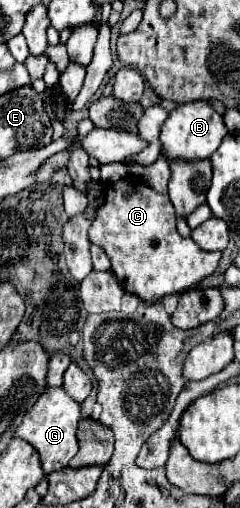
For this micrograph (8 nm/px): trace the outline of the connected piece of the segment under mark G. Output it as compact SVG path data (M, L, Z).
M50 388L46 390L36 406L32 406L26 414L22 424L16 430L16 436L26 440L34 446L34 450L40 454L40 466L44 474L52 474L64 466L76 456L78 452L78 438L76 438L76 426L80 422L80 404L74 402L62 388Z

